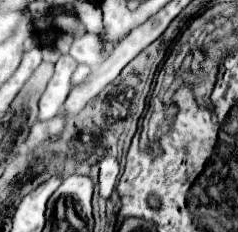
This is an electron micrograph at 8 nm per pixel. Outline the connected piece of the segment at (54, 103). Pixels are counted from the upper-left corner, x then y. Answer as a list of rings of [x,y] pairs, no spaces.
[[[62,55],[60,61],[56,63],[54,77],[50,79],[46,91],[40,97],[40,119],[42,121],[54,117],[62,109],[62,105],[70,93],[70,77],[72,77],[76,65],[78,63],[70,55]]]

